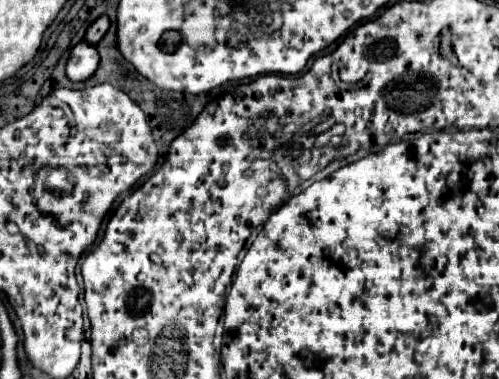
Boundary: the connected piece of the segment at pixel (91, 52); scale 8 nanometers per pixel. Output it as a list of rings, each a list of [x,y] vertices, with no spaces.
[[[79,42],[71,48],[71,54],[69,54],[69,60],[67,60],[67,66],[65,66],[67,78],[73,80],[73,82],[87,80],[97,70],[97,64],[99,64],[97,48],[93,44]]]

